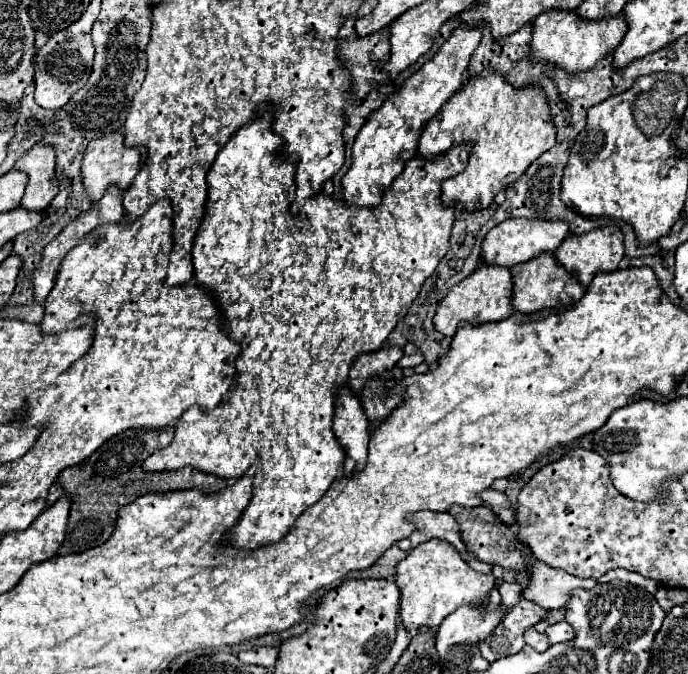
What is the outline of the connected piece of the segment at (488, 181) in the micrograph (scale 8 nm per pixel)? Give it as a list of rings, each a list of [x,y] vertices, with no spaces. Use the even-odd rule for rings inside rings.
[[[484,69],[478,77],[470,77],[462,85],[458,95],[448,99],[448,103],[444,103],[444,107],[440,107],[440,111],[428,123],[428,127],[424,127],[420,143],[418,143],[418,153],[426,159],[434,159],[436,155],[448,151],[448,147],[454,147],[454,145],[460,145],[466,141],[474,143],[470,159],[468,159],[468,167],[460,175],[450,177],[442,183],[442,201],[444,203],[452,203],[452,201],[462,203],[464,209],[476,211],[476,209],[488,207],[494,201],[494,197],[498,195],[498,191],[502,191],[510,183],[514,183],[528,169],[528,165],[534,159],[538,159],[544,151],[548,151],[556,143],[556,127],[550,121],[550,109],[548,109],[544,91],[534,85],[512,87],[496,69]]]

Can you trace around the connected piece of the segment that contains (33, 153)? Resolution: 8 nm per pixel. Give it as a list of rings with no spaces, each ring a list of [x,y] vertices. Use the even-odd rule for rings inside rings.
[[[38,141],[16,161],[14,169],[20,169],[30,177],[26,193],[20,203],[24,209],[44,211],[50,205],[50,201],[56,197],[58,181],[54,167],[56,167],[56,153],[52,145],[44,141]]]

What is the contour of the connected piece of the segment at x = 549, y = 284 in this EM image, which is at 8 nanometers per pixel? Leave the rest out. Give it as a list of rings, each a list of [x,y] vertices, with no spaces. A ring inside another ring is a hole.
[[[538,255],[528,263],[520,263],[518,267],[512,267],[510,271],[514,277],[512,305],[520,313],[534,313],[552,305],[570,305],[580,301],[582,295],[586,293],[586,289],[580,287],[580,283],[576,283],[576,279],[572,279],[572,275],[568,275],[568,271],[560,267],[560,263],[556,263],[554,255]]]

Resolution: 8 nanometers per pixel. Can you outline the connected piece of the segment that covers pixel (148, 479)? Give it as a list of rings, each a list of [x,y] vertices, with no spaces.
[[[168,427],[164,431],[128,429],[108,439],[82,463],[64,469],[58,477],[58,483],[64,489],[64,493],[72,497],[70,513],[72,515],[78,513],[78,517],[98,517],[92,521],[94,527],[114,527],[120,507],[136,501],[144,493],[150,493],[150,491],[164,493],[164,491],[192,489],[192,487],[198,487],[202,491],[222,491],[228,485],[224,479],[214,477],[210,473],[202,473],[194,467],[184,467],[184,469],[168,471],[168,473],[144,473],[142,469],[144,459],[150,457],[150,453],[154,453],[156,449],[166,447],[172,441],[172,437],[174,437],[174,427]]]

